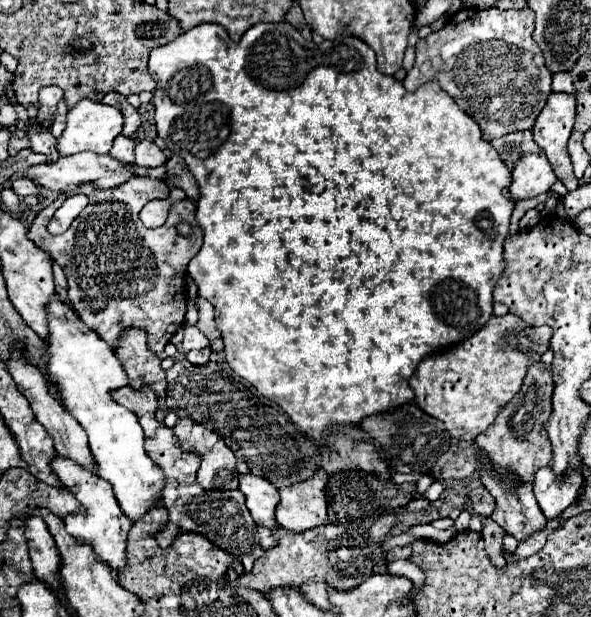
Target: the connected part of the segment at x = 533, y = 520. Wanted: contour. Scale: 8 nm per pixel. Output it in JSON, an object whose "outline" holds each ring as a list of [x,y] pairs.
{"outline":[[[485,458],[481,468],[481,482],[497,500],[497,508],[491,518],[507,534],[515,536],[517,542],[523,542],[525,538],[529,538],[535,532],[541,532],[547,526],[547,518],[541,514],[541,508],[537,506],[537,500],[533,498],[529,484],[517,482],[517,490],[507,490],[507,476],[505,482],[497,482],[495,470]]]}

